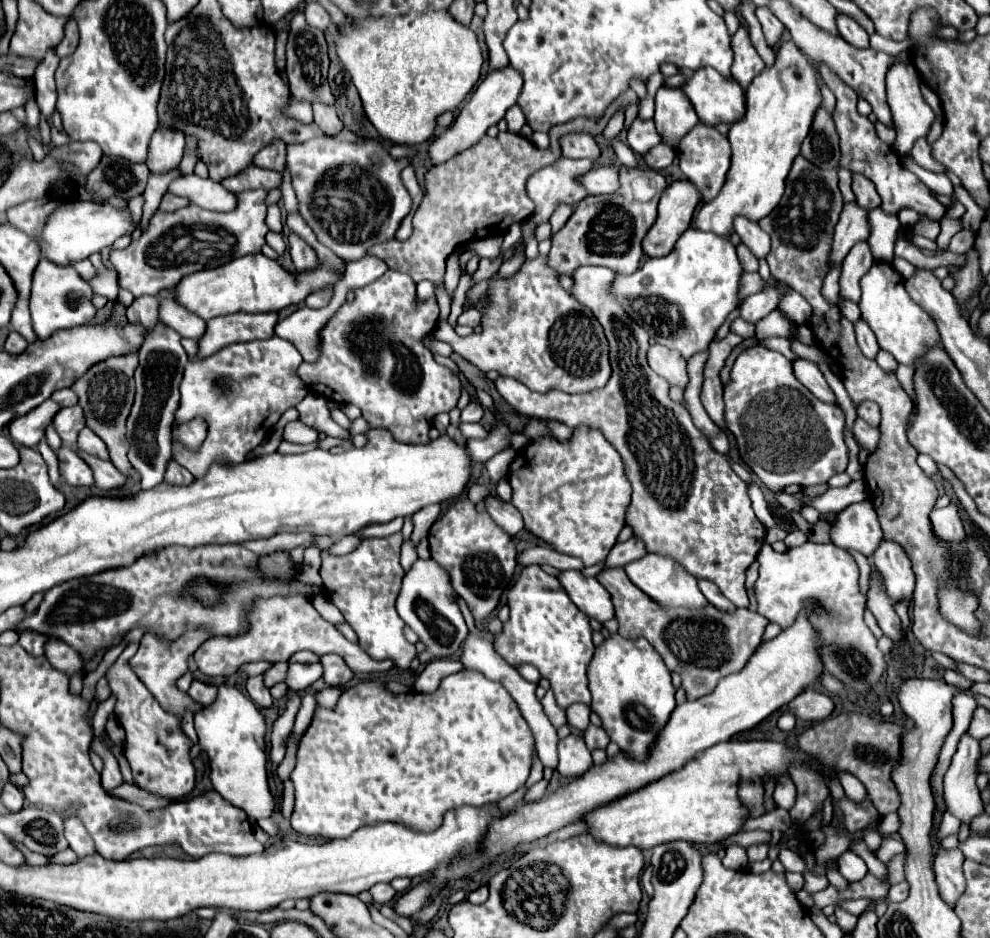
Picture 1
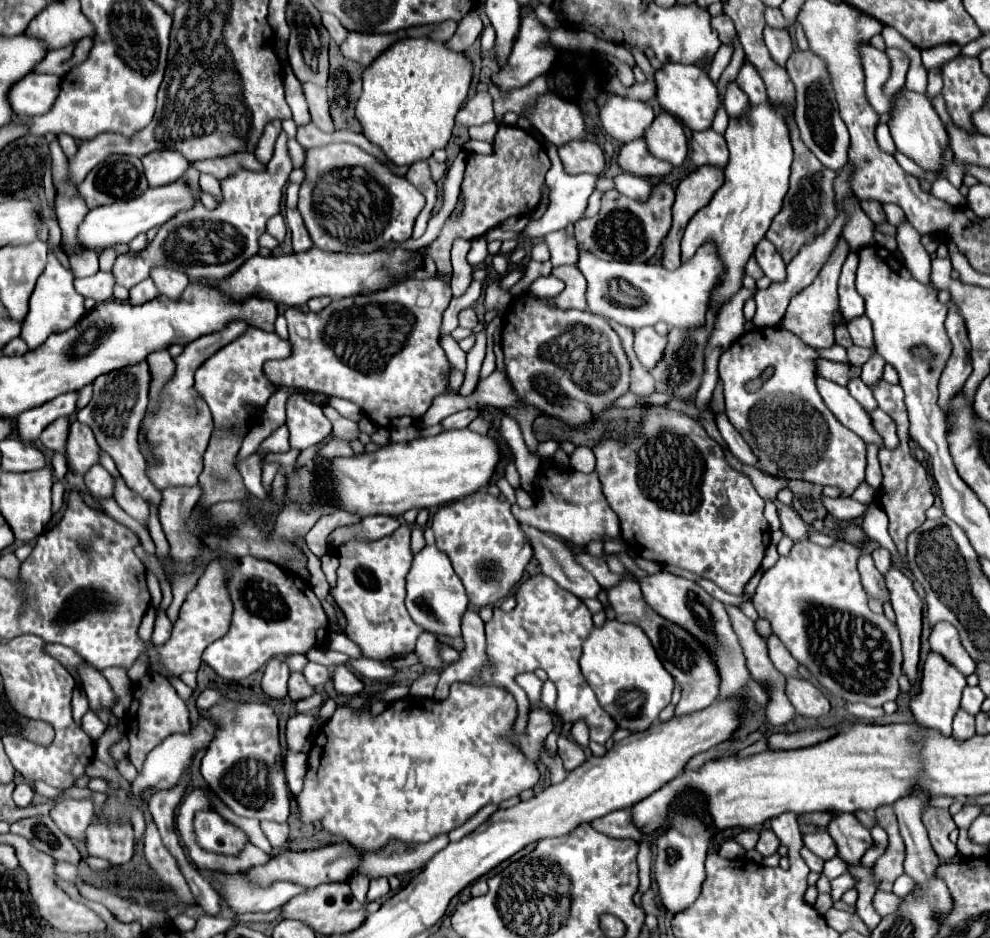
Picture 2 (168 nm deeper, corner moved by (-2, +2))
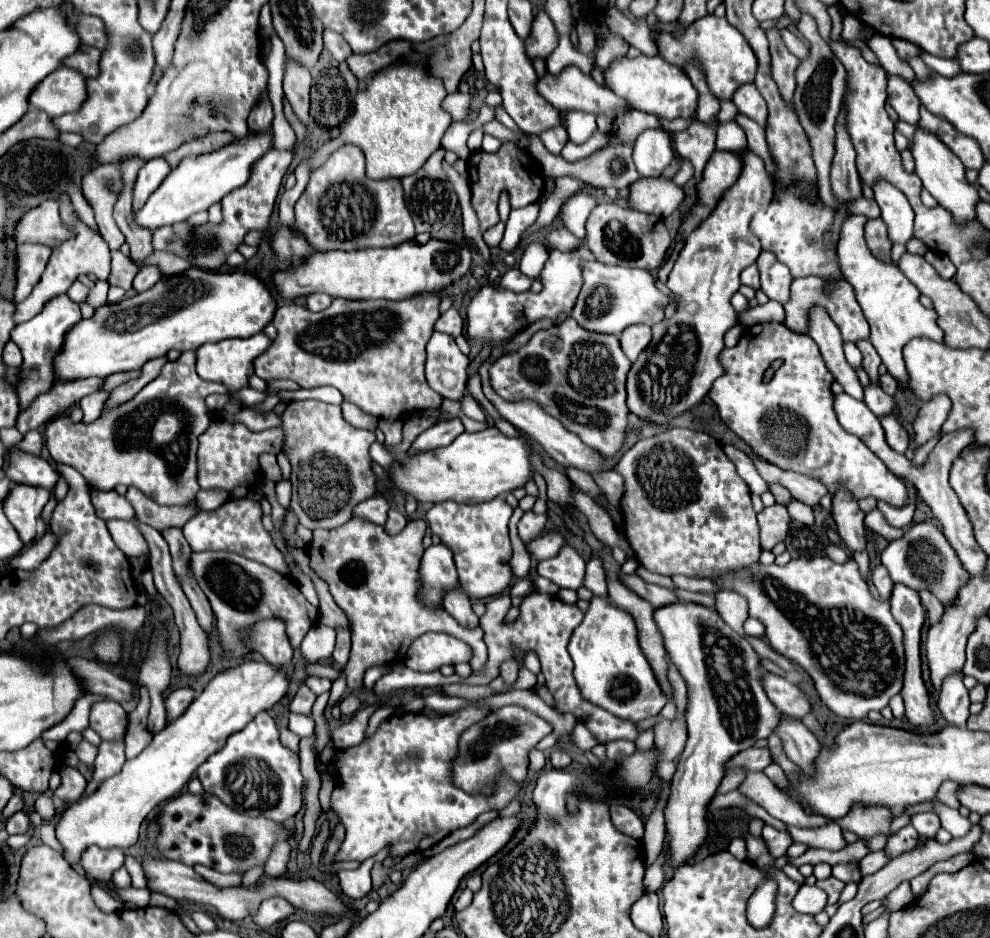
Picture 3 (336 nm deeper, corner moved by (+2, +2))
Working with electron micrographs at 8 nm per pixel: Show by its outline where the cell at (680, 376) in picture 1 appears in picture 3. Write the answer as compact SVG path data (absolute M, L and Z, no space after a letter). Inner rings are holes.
M637 324L637 326L629 326L621 332L621 348L627 354L627 358L633 362L637 360L637 356L649 346L651 342L651 326L645 324Z

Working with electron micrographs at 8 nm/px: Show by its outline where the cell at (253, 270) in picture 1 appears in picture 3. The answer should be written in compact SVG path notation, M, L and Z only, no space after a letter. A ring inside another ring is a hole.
M417 240L403 242L395 248L367 248L367 250L329 250L329 252L313 252L305 260L299 260L297 264L291 264L285 270L273 272L273 282L277 286L277 292L285 300L295 300L299 296L309 296L315 292L325 292L333 298L345 298L345 300L365 300L365 298L387 298L387 300L403 300L413 294L421 292L441 292L445 286L449 286L453 280L461 278L471 270L471 252L465 244L455 242L443 242L443 240L429 240L427 244L419 244Z

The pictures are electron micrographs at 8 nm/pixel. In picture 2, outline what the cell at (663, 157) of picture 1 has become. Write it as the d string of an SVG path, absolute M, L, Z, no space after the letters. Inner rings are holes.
M633 140L631 144L623 144L617 154L617 164L623 172L645 176L645 178L661 178L671 172L671 164L653 158L647 152L643 140Z

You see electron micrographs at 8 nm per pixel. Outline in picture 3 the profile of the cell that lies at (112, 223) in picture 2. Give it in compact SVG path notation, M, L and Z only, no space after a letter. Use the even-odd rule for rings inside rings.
M271 132L249 134L247 138L237 140L237 144L229 144L215 154L189 156L187 160L183 160L183 164L169 172L167 180L163 180L163 184L149 196L145 206L133 212L133 222L141 228L157 230L167 224L185 222L189 216L207 210L211 204L219 202L225 194L247 182L251 164L257 160L257 156L263 156L269 150L271 138L273 138Z

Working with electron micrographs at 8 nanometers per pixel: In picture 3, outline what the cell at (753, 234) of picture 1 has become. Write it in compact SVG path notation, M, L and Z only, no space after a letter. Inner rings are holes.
M763 250L757 258L757 266L761 272L761 290L781 304L787 302L789 286L793 282L793 276L785 264L777 260L777 256L769 250Z

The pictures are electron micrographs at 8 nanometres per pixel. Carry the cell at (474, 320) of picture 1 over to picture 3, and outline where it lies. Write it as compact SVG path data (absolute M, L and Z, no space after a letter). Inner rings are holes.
M449 308L445 314L441 314L441 318L435 324L435 330L439 332L447 332L451 336L459 336L463 332L463 318L455 308Z

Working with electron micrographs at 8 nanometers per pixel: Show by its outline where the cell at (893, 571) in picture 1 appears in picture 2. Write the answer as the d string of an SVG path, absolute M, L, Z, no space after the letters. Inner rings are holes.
M895 566L885 576L889 602L893 604L897 616L897 628L901 632L903 644L903 672L911 684L917 680L919 666L919 638L921 638L921 610L923 600L913 588L913 580L901 574Z

